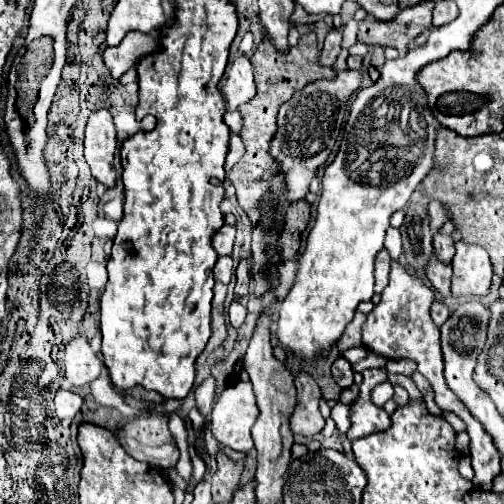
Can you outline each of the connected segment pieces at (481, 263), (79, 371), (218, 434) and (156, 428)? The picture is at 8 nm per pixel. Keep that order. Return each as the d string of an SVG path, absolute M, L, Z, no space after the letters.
M456 242L452 260L452 296L486 296L492 284L492 264L480 246Z
M76 334L64 350L66 378L72 386L84 386L96 380L104 368L102 360L92 352L88 340L82 334Z
M238 382L222 390L212 410L210 432L214 438L238 452L254 448L250 430L256 422L256 396L250 382Z
M156 412L136 416L116 436L124 450L140 462L158 468L172 468L178 462L180 450L168 430L168 420Z

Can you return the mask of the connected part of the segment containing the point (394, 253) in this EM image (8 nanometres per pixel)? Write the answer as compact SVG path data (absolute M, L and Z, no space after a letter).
M392 226L388 228L384 248L390 252L392 260L398 260L398 256L402 254L402 242L400 242L400 230L398 228L392 228Z

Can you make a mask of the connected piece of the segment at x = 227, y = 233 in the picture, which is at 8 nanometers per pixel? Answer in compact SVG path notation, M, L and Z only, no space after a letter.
M224 224L212 238L212 246L220 256L228 256L232 254L232 244L234 244L234 236L236 236L236 228Z

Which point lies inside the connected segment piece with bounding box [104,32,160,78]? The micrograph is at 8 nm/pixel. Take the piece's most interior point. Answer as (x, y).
(121, 58)

